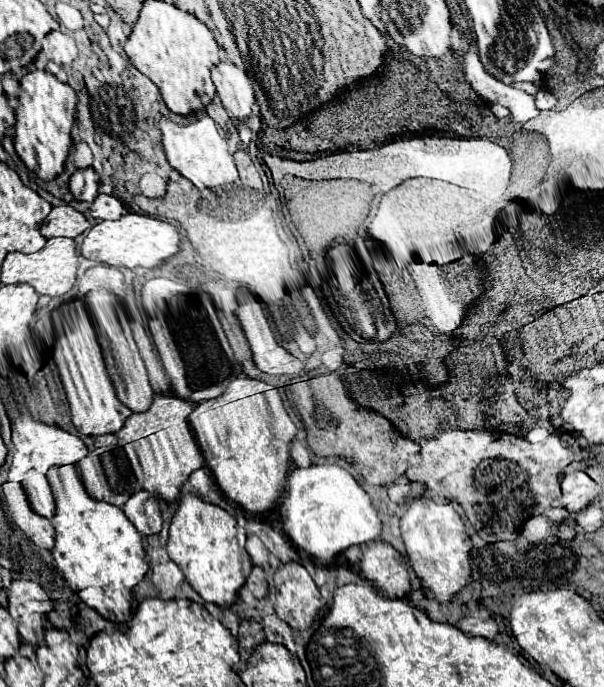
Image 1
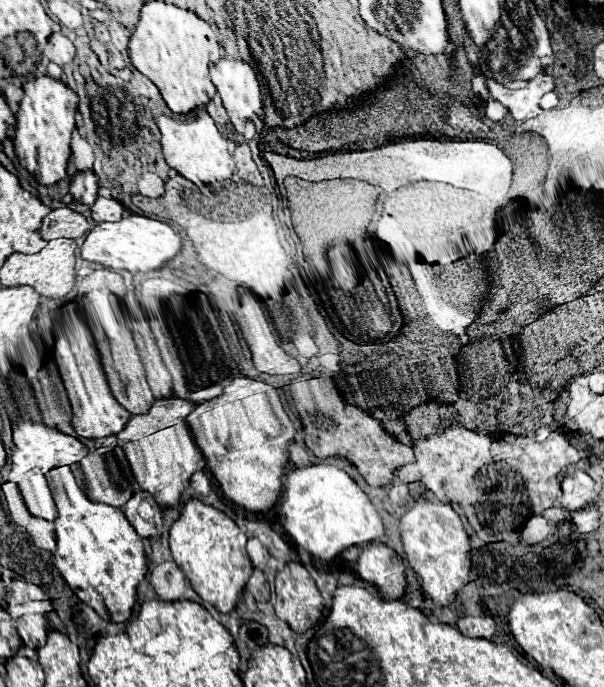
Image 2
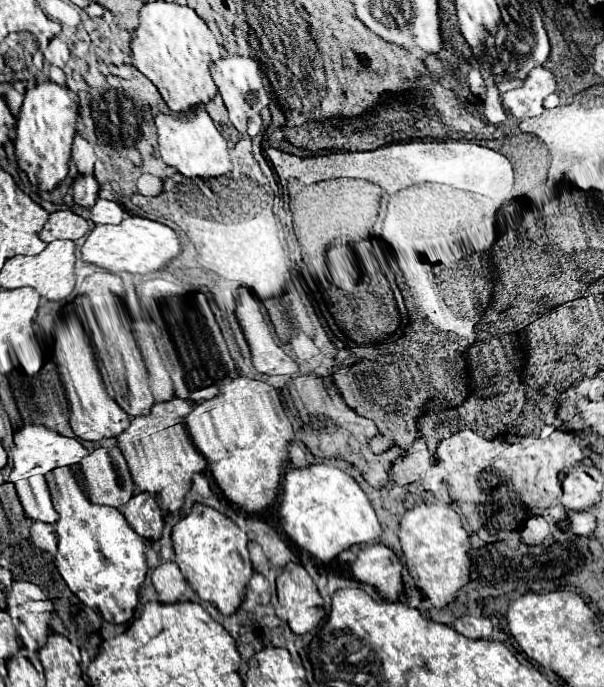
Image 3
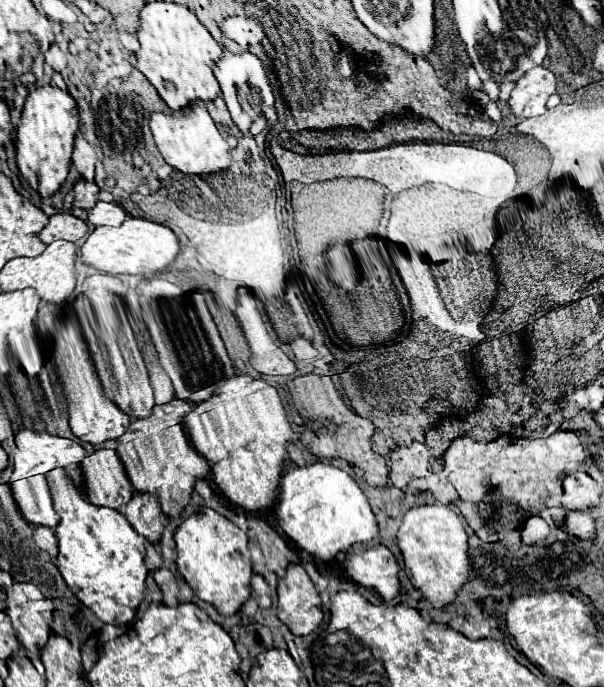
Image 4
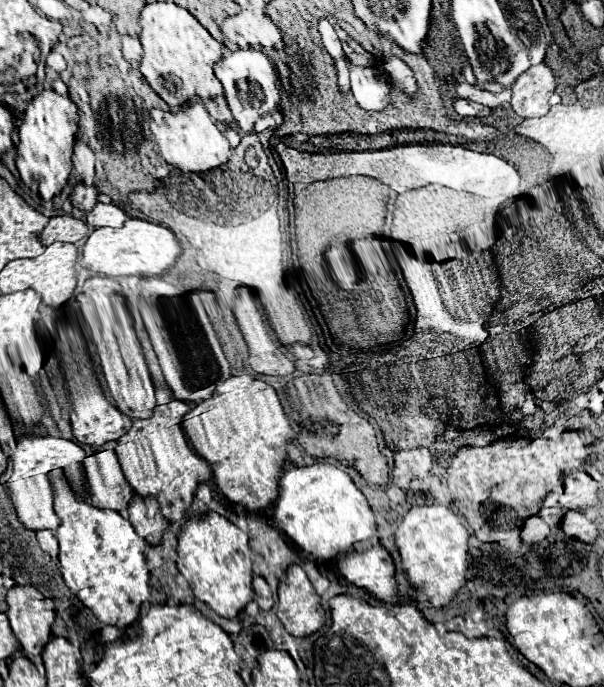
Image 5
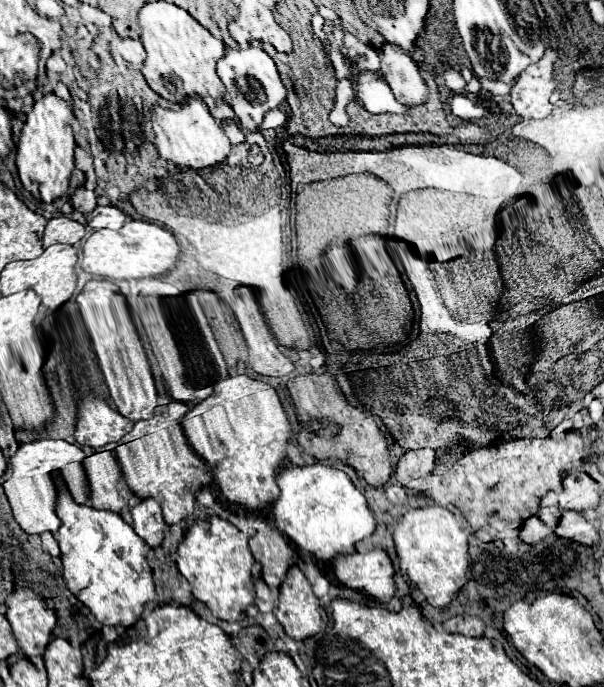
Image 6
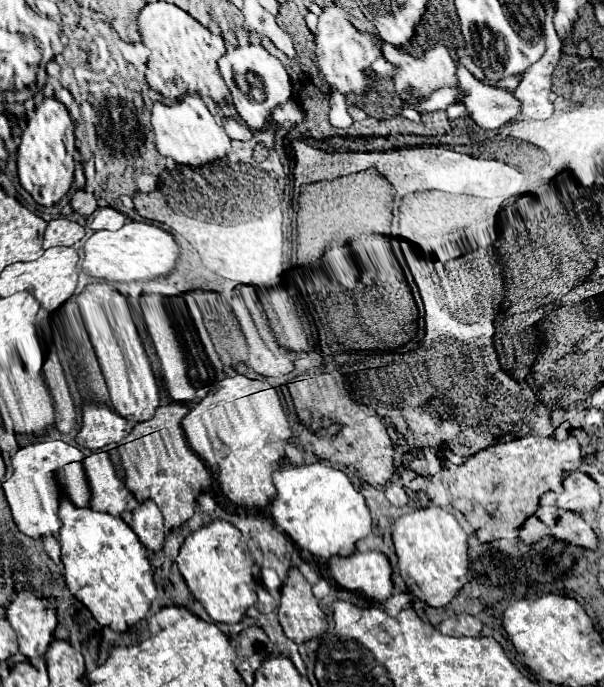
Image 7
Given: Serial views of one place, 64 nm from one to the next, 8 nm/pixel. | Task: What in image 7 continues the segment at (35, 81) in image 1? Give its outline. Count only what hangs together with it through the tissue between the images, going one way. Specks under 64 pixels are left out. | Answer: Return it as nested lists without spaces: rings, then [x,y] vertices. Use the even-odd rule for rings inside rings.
[[[44,98],[42,106],[36,108],[26,130],[22,132],[22,142],[18,148],[20,184],[40,206],[54,206],[68,194],[74,180],[74,152],[74,126],[66,106],[54,98]]]

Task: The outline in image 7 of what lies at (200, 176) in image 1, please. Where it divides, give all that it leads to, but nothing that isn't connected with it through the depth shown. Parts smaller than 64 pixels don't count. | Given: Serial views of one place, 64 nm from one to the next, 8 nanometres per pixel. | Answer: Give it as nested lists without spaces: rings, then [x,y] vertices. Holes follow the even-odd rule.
[[[184,94],[180,100],[172,104],[154,102],[152,108],[152,130],[154,130],[154,142],[162,156],[174,158],[178,164],[186,166],[202,166],[208,162],[214,162],[218,158],[224,158],[230,150],[230,138],[224,132],[222,126],[216,124],[214,116],[208,112],[206,104],[198,94]]]

